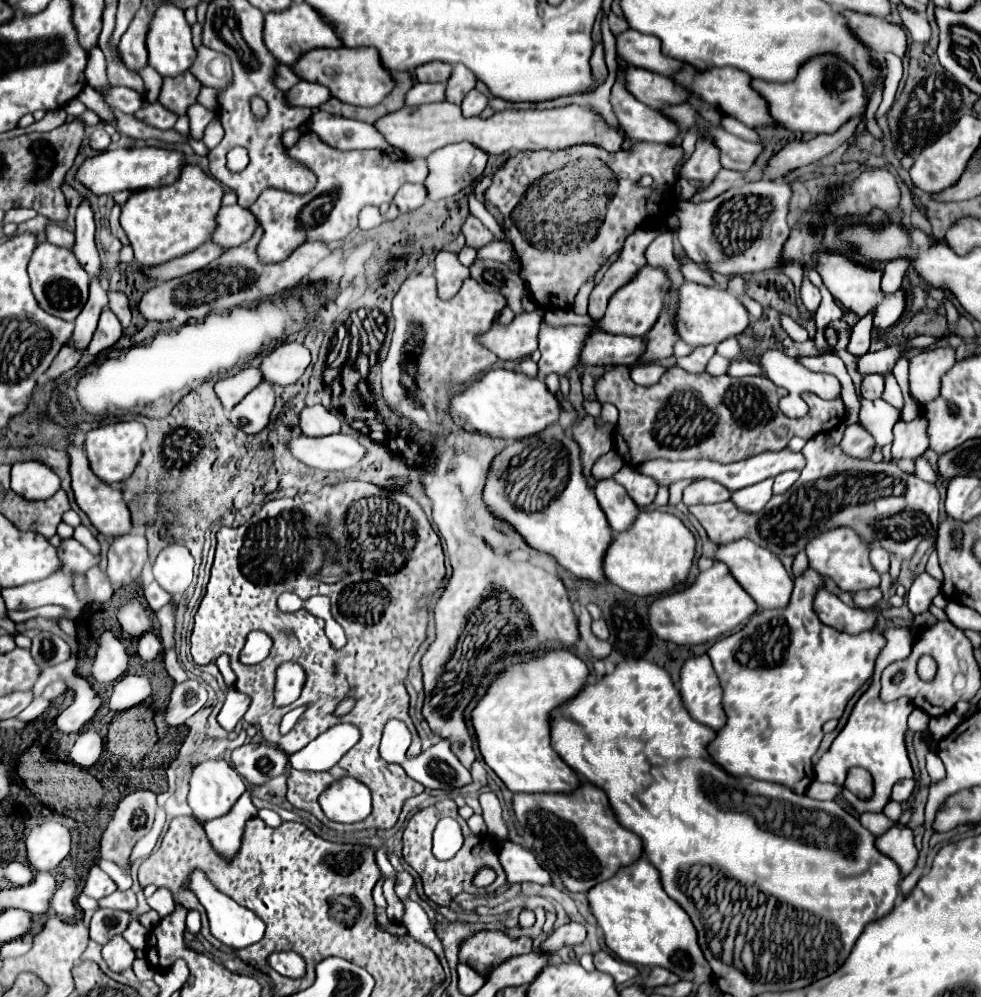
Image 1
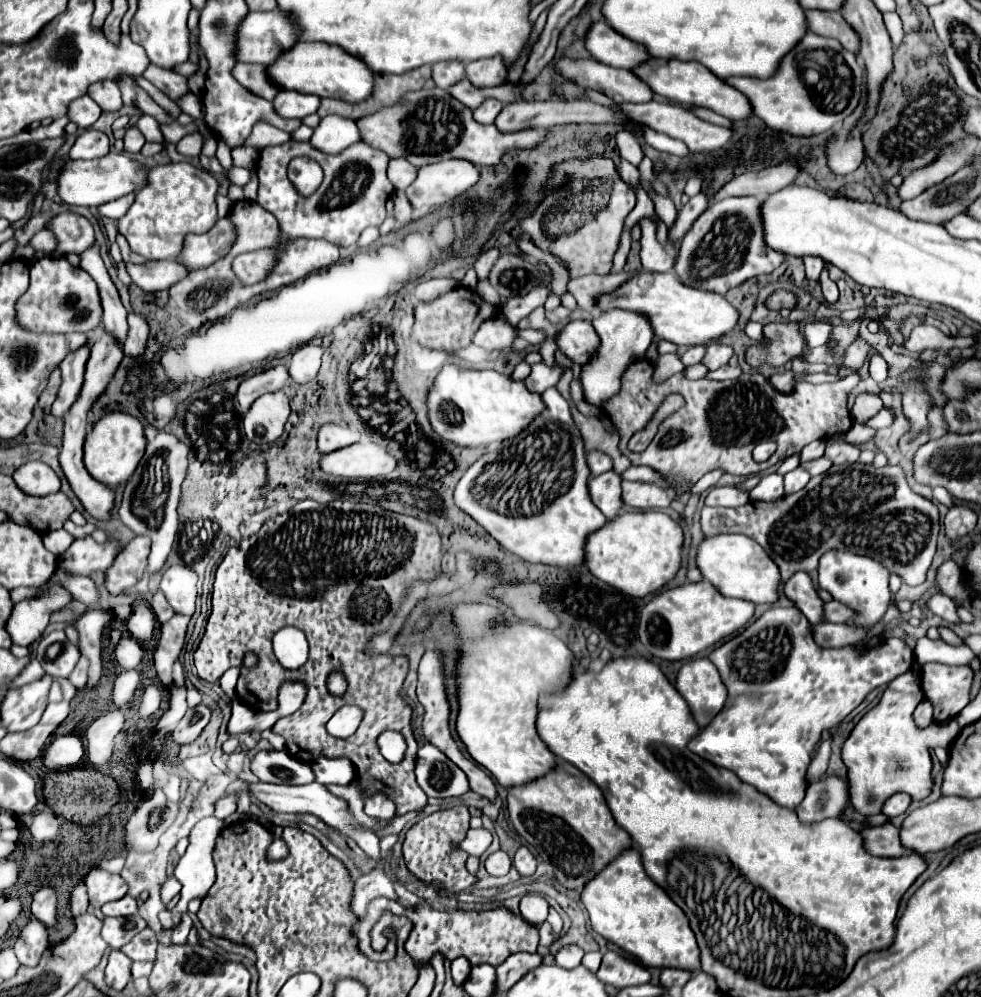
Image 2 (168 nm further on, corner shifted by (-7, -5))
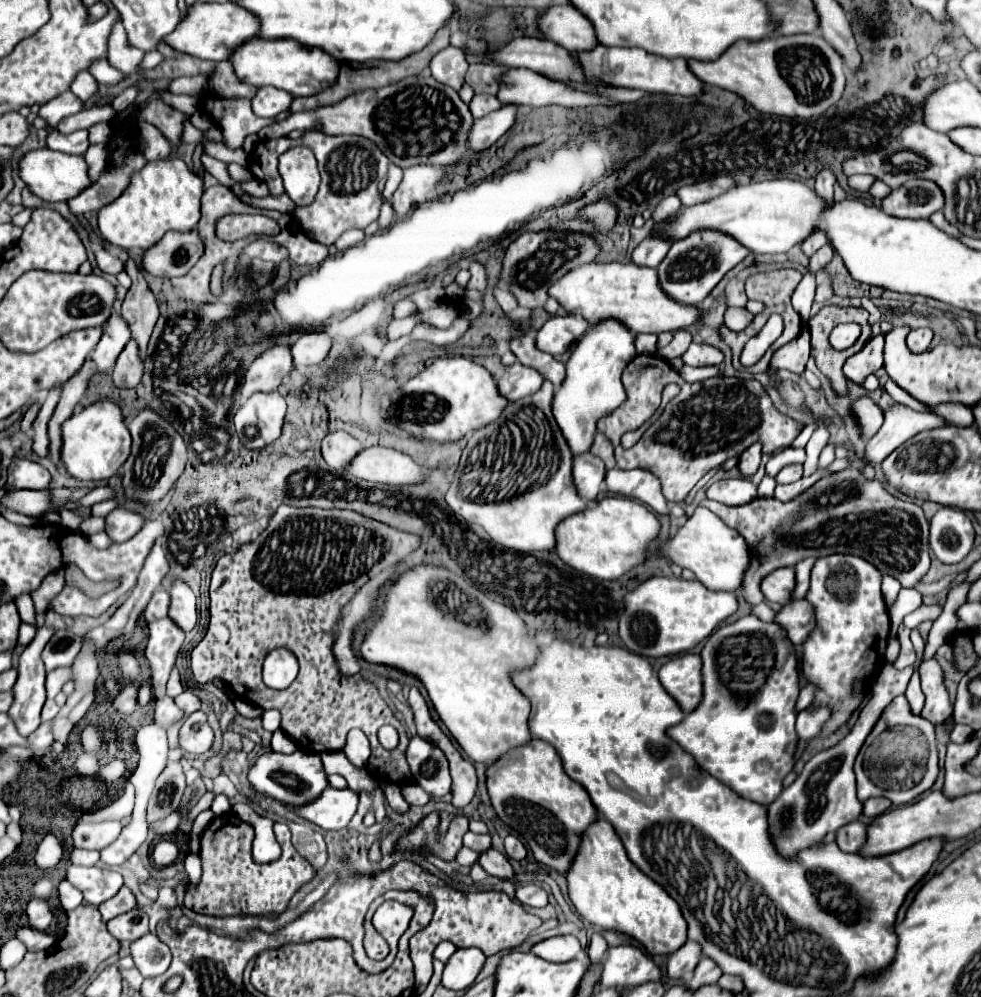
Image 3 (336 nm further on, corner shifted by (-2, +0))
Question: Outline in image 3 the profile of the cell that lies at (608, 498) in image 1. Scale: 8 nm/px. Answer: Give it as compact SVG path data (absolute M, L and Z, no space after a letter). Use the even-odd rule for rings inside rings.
M584 453L574 457L572 475L574 475L574 485L578 489L578 495L582 499L594 501L602 491L606 479L606 467L592 453Z

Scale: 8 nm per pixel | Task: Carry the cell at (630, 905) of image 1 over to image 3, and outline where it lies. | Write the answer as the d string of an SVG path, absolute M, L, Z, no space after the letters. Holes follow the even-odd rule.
M598 819L582 835L582 847L566 879L570 901L594 927L630 935L644 945L648 955L670 955L686 943L686 921L678 903L628 859L620 837L606 819Z

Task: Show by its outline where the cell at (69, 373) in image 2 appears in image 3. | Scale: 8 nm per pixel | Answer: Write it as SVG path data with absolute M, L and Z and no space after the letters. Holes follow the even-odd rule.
M56 385L54 389L50 389L50 393L48 393L48 397L46 397L36 421L34 421L34 451L40 457L48 455L48 421L58 405L60 389L62 389L62 385Z

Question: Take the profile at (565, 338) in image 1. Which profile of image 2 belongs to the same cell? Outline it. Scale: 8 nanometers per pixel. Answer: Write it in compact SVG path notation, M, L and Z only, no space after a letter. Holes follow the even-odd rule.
M535 364L531 366L531 374L523 380L525 388L535 392L535 394L543 394L547 388L555 386L559 376L561 376L561 366L559 368L549 368L545 364Z

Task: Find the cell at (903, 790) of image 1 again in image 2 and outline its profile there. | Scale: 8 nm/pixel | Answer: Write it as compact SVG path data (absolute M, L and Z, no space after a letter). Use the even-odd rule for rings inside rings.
M893 794L891 798L887 798L887 802L883 804L881 812L887 816L887 818L893 818L893 816L899 816L903 814L911 804L911 798L907 794Z

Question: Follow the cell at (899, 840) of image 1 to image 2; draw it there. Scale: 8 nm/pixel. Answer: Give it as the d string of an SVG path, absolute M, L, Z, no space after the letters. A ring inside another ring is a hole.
M891 822L883 826L865 826L861 828L861 838L863 838L863 848L871 856L903 856L911 854L911 850L903 848L899 842L899 828L895 828Z

